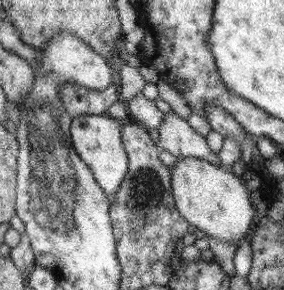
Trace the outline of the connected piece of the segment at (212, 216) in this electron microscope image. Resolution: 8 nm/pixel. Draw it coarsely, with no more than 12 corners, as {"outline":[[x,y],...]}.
{"outline":[[178,158],[174,204],[206,236],[234,245],[255,195],[229,169]]}

